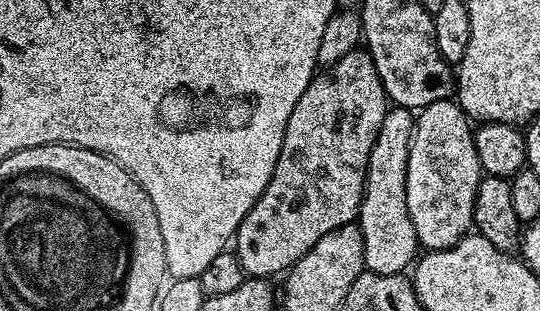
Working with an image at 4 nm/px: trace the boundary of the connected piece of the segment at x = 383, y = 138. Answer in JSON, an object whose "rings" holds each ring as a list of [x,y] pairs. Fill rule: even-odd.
{"rings":[[[398,107],[388,108],[385,119],[381,123],[381,131],[377,131],[377,139],[373,143],[373,151],[369,151],[369,163],[367,164],[367,178],[363,184],[363,202],[359,208],[359,216],[357,218],[357,224],[361,235],[365,241],[365,266],[372,273],[380,273],[381,275],[393,275],[394,273],[403,273],[404,270],[416,260],[417,252],[420,248],[419,240],[415,234],[415,228],[413,223],[409,219],[409,211],[407,210],[407,196],[405,195],[405,175],[407,174],[407,168],[409,167],[409,151],[412,139],[412,133],[415,130],[416,114],[410,109],[400,109]]]}

